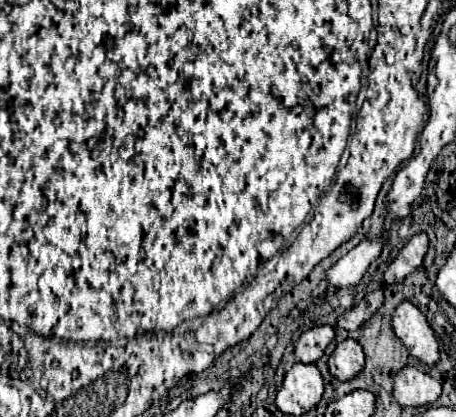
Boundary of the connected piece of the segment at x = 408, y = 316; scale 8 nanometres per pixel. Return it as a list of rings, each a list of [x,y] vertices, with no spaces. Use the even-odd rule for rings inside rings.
[[[403,302],[393,312],[393,330],[411,356],[429,366],[439,362],[439,342],[425,314],[417,306]]]

